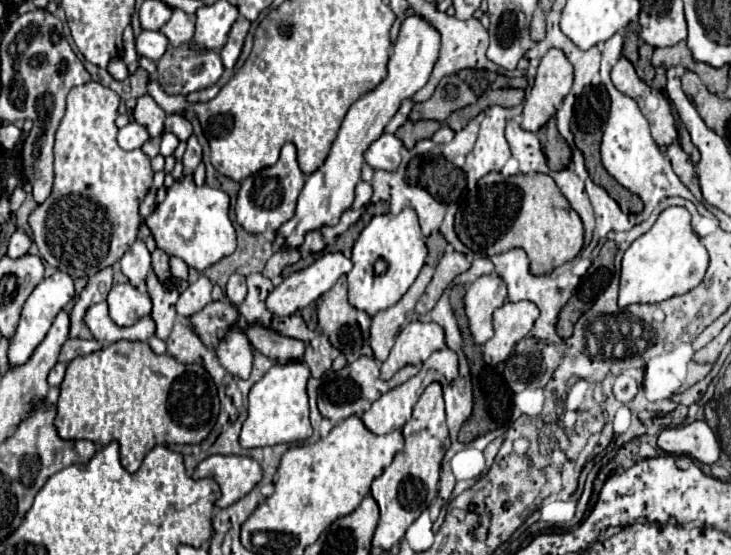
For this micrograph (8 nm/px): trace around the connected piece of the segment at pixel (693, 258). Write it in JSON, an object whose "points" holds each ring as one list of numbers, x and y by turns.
{"points":[[669,206,659,214,649,232,639,236,625,252,621,262,619,306,655,304,693,290,705,276,707,250,691,230,691,214,683,206]]}

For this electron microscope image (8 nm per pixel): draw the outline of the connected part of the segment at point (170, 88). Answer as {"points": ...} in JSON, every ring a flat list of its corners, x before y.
{"points":[[181,44,179,48,169,46,167,52,161,56,161,60,157,62,157,82,161,84,161,88,167,94,191,94,203,88,213,86,223,74,223,62,219,52,195,52,195,48,191,48,191,44]]}

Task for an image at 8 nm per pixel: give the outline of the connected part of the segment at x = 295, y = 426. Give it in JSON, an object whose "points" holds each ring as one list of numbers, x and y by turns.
{"points":[[291,362,291,364,275,364,271,372,263,376,263,380,255,382,249,392,249,406,247,418,241,428,239,442,243,448,257,448,257,446,275,446,275,444,289,444,307,440,311,436,309,424,309,404,305,384,309,378,309,366,305,362]]}

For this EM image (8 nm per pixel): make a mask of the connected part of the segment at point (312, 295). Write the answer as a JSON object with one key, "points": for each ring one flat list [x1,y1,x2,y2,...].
{"points":[[335,252,335,254,325,254,321,256,319,260,315,260,311,266,307,266,305,270,299,270,299,272,293,272,291,276,287,276,265,300,265,306,267,310,273,314,273,316,289,316,305,306,309,306,311,302,315,302,321,294,325,294,337,280,339,276,343,274,349,274,353,268,353,262,349,258,345,258,341,252]]}

